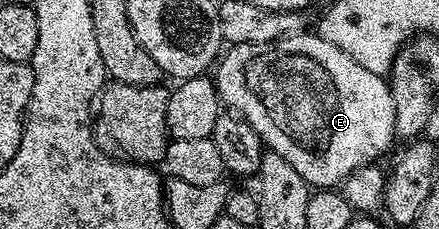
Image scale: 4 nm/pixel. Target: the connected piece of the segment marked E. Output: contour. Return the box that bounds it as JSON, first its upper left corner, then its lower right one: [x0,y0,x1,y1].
[213,31,397,187]

